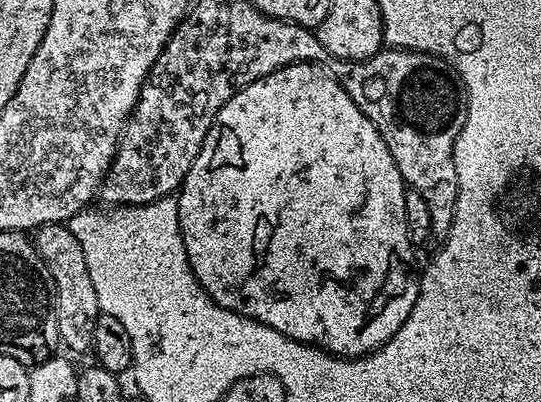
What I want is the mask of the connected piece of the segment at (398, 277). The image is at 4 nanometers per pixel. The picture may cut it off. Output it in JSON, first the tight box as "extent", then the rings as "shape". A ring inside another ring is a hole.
{"extent":[177,63,420,359],"shape":[[[293,63],[276,69],[276,73],[268,73],[268,77],[252,81],[252,85],[237,91],[223,105],[220,113],[216,113],[214,124],[206,130],[200,153],[196,161],[192,161],[192,169],[188,169],[177,192],[178,224],[196,281],[200,281],[203,289],[221,307],[260,321],[276,329],[276,333],[284,333],[284,337],[289,339],[308,343],[311,347],[321,347],[344,359],[356,359],[383,347],[396,333],[396,329],[408,321],[408,313],[412,313],[412,305],[416,305],[420,275],[417,270],[414,272],[416,247],[410,242],[404,217],[407,190],[392,153],[388,153],[388,145],[384,145],[384,137],[380,137],[376,125],[364,117],[356,101],[344,93],[342,86],[325,66],[317,63]]]}

